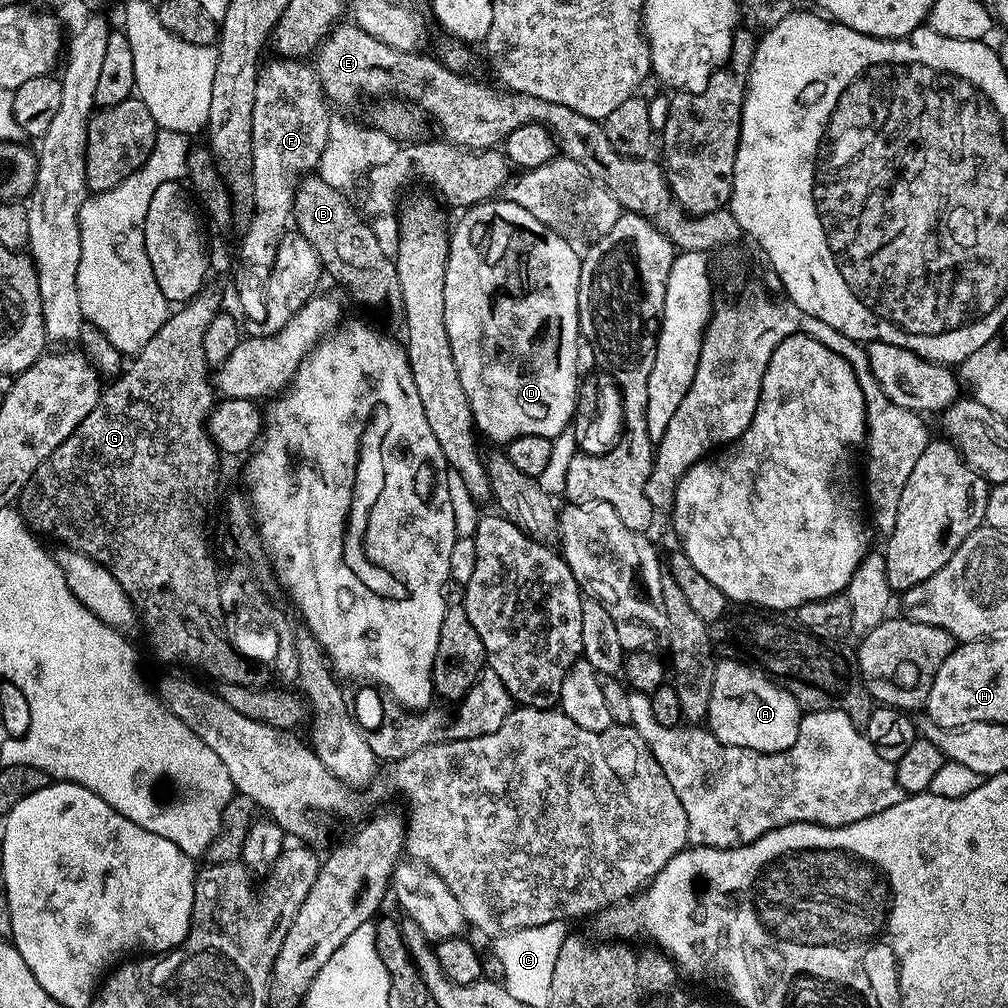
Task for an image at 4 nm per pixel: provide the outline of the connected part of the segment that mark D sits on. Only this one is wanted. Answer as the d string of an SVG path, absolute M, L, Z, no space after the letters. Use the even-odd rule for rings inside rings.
M489 198L482 204L473 204L471 209L463 213L464 220L460 220L450 232L448 241L448 269L446 270L446 286L444 287L444 313L448 323L448 337L450 350L456 355L458 378L464 380L464 389L472 402L472 422L479 431L497 440L497 445L507 445L514 436L546 436L555 438L561 429L569 427L568 412L575 413L576 408L576 379L578 373L575 360L576 328L578 332L578 305L576 302L576 286L578 283L578 256L568 252L570 245L554 230L547 228L530 210L522 210L511 198Z

